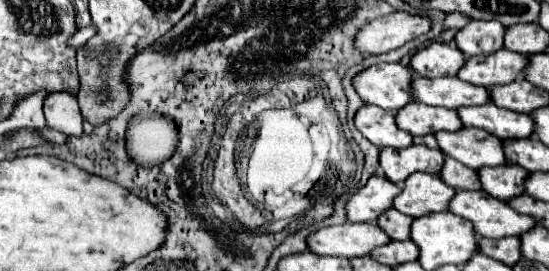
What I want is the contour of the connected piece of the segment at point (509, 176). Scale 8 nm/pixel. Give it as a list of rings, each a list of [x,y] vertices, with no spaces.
[[[512,163],[504,167],[486,167],[480,173],[480,181],[486,193],[500,201],[510,201],[512,197],[518,197],[524,193],[524,181],[528,179],[528,171],[522,167],[516,167]]]

